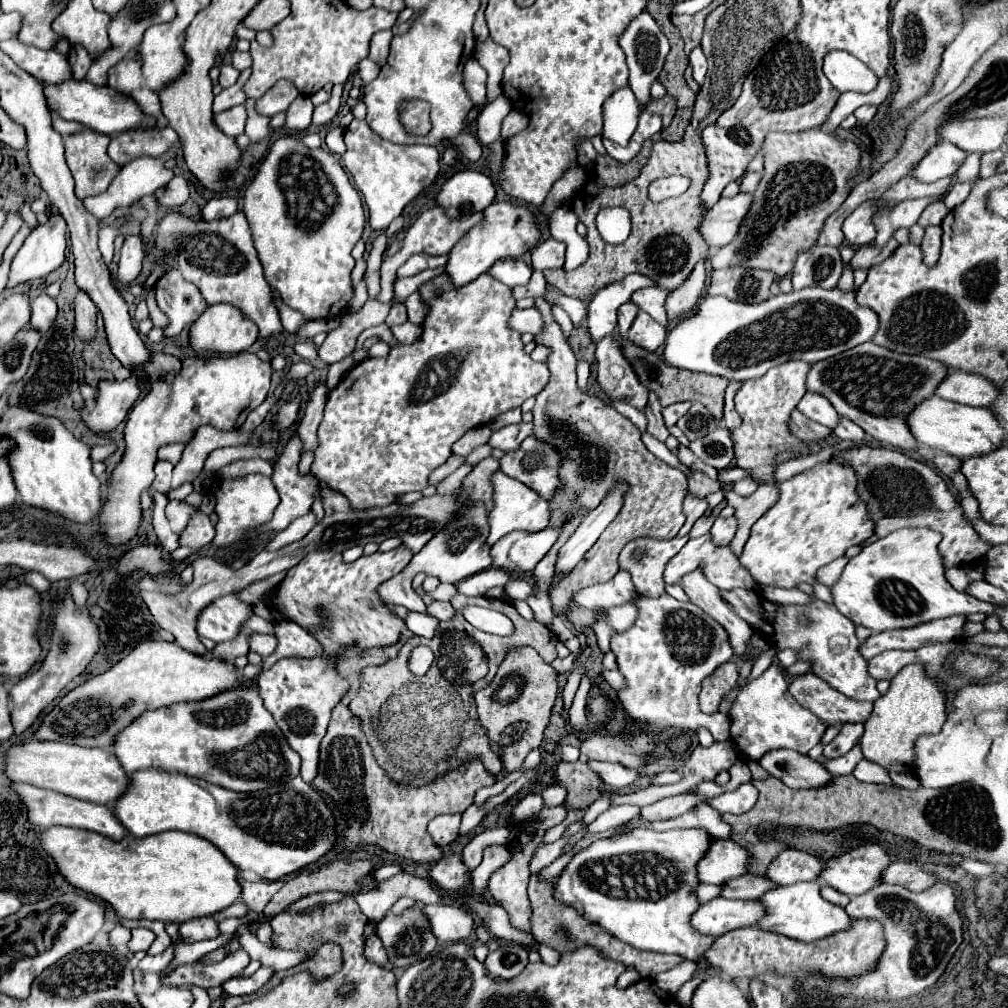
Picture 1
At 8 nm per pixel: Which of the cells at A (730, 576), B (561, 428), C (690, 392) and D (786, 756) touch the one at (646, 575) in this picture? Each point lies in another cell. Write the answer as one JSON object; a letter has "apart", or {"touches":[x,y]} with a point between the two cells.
{"A":{"touches":[669,560]},"B":{"touches":[641,537]},"C":"apart","D":"apart"}

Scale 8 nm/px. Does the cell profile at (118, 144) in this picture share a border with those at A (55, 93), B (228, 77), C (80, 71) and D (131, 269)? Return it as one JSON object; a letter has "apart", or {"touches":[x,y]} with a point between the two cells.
{"A":{"touches":[131,130]},"B":"apart","C":"apart","D":"apart"}

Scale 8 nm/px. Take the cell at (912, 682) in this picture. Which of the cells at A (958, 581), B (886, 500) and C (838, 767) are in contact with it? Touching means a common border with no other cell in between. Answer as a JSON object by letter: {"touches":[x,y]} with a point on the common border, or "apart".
{"A":"apart","B":"apart","C":{"touches":[861,751]}}

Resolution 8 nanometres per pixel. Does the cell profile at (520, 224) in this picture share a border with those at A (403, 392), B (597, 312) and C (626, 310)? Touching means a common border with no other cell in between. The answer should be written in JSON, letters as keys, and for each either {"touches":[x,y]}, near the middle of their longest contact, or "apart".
{"A":{"touches":[463,284]},"B":"apart","C":"apart"}

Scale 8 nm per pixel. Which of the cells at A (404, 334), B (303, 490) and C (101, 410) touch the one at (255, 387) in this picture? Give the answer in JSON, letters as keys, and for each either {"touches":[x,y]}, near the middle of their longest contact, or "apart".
{"A":"apart","B":"apart","C":{"touches":[133,406]}}

